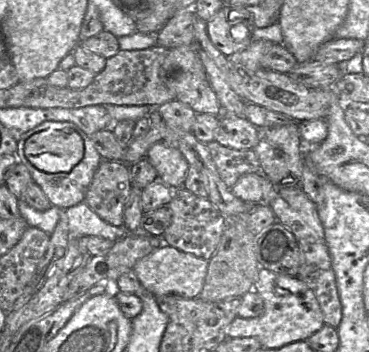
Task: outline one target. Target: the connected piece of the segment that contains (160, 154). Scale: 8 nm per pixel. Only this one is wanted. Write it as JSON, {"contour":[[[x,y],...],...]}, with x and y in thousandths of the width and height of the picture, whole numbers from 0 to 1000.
{"contour":[[[428,403],[404,423],[396,449],[420,474],[442,520],[469,540],[496,531],[515,469],[485,423]]]}

